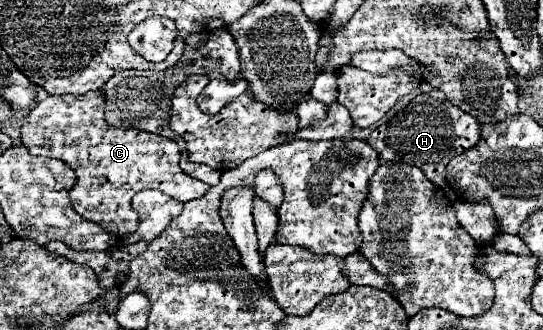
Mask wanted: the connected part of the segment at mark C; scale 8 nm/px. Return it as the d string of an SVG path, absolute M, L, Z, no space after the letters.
M87 92L85 96L49 96L43 102L39 102L31 114L27 116L27 124L21 126L21 142L27 146L27 150L35 156L47 156L47 158L57 158L69 164L75 174L77 174L77 184L69 192L73 208L91 222L97 222L103 226L107 232L115 234L117 238L123 234L129 234L137 228L137 214L131 208L131 198L143 190L143 188L157 188L171 198L179 202L189 202L199 196L205 196L211 186L205 182L191 178L179 168L181 152L175 140L163 138L159 134L149 134L141 130L123 130L123 128L113 128L107 126L105 122L105 96L103 92Z

